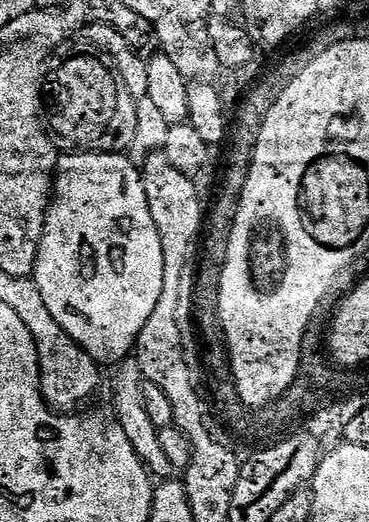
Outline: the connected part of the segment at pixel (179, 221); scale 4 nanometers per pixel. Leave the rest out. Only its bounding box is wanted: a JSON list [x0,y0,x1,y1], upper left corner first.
[141,151,205,289]

